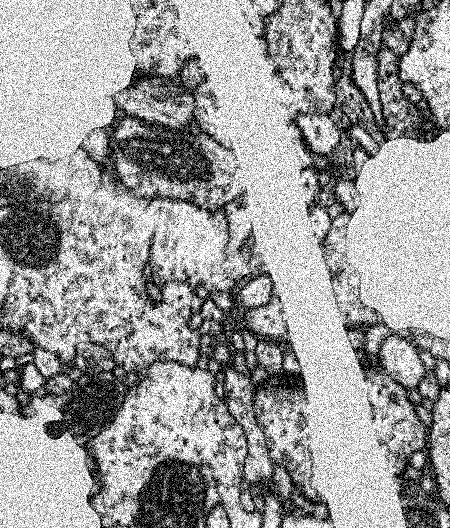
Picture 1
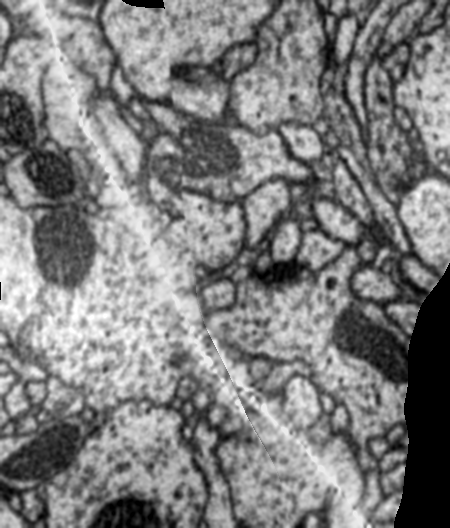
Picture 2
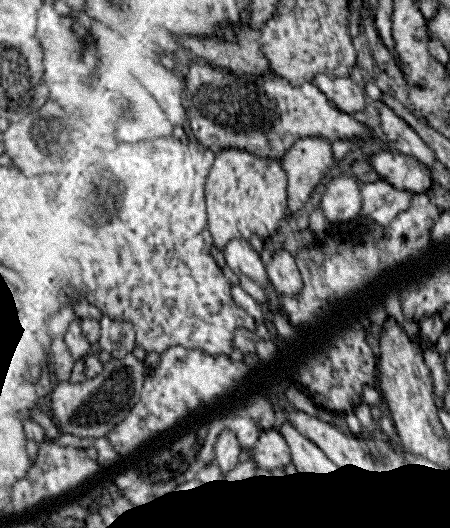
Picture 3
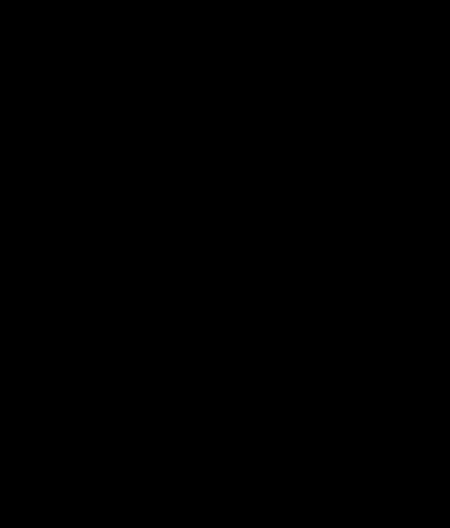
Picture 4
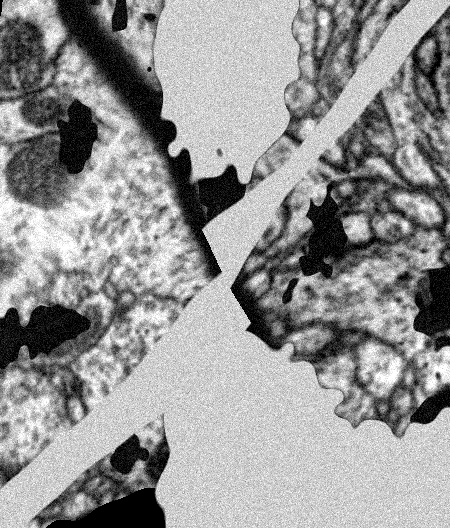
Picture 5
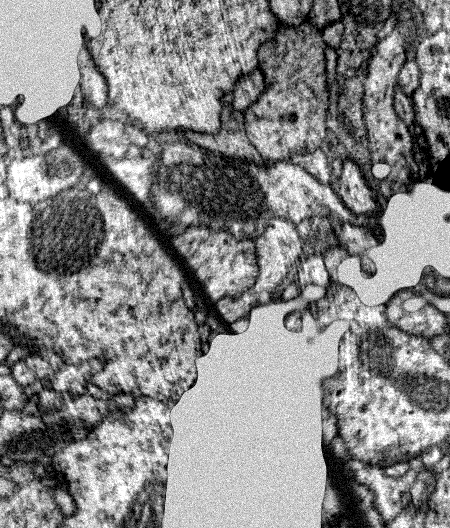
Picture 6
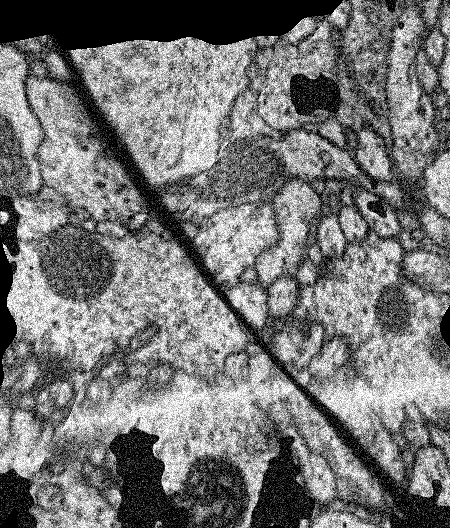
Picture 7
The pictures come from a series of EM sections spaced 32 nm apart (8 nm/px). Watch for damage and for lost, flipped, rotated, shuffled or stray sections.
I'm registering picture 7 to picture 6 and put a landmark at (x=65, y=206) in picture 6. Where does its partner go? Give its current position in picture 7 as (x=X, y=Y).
(x=68, y=243)

